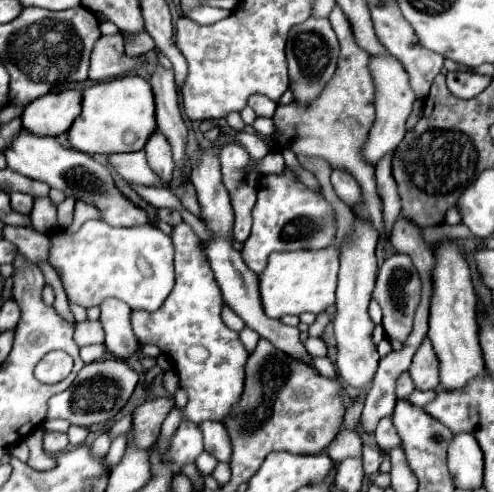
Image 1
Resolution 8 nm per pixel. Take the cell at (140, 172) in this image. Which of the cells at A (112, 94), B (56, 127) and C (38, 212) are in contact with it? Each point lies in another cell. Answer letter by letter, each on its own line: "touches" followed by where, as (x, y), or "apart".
A: touches (124, 152)
B: apart
C: apart

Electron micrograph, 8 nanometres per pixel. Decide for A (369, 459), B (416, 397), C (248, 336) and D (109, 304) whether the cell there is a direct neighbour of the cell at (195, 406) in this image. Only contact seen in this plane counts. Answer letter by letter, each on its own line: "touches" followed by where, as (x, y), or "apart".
A: apart
B: apart
C: touches (242, 343)
D: touches (133, 330)

